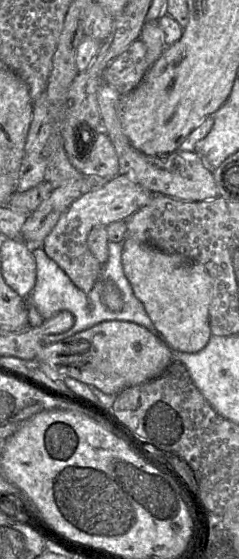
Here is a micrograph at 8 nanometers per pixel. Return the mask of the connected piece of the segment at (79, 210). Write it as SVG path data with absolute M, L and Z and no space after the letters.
M125 173L116 175L99 188L81 195L68 207L45 238L43 250L79 289L89 292L99 279L103 265L88 248L87 237L90 230L96 225L107 226L114 221L127 220L150 202L152 194L129 175Z

